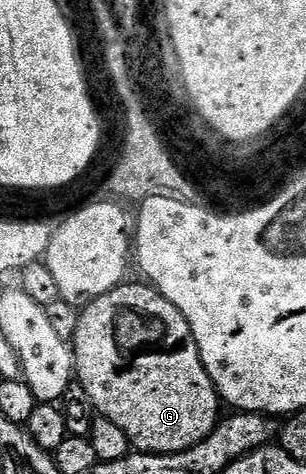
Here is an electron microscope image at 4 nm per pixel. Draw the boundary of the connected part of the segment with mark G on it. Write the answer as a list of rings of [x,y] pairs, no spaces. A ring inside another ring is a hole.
[[[124,281],[109,293],[92,299],[90,303],[79,311],[79,320],[77,321],[77,329],[73,340],[74,378],[77,380],[78,386],[83,388],[87,395],[87,402],[91,404],[92,408],[102,418],[113,421],[113,425],[119,426],[121,433],[125,433],[125,437],[129,437],[131,446],[136,452],[145,455],[175,455],[178,451],[187,451],[190,447],[196,447],[203,439],[210,437],[221,419],[221,414],[219,415],[221,400],[219,394],[215,392],[215,386],[205,369],[205,365],[201,361],[199,350],[197,349],[197,341],[189,329],[189,321],[185,321],[185,317],[181,317],[177,305],[169,302],[161,292],[155,290],[154,287],[146,282],[138,282],[130,283],[130,281]]]

